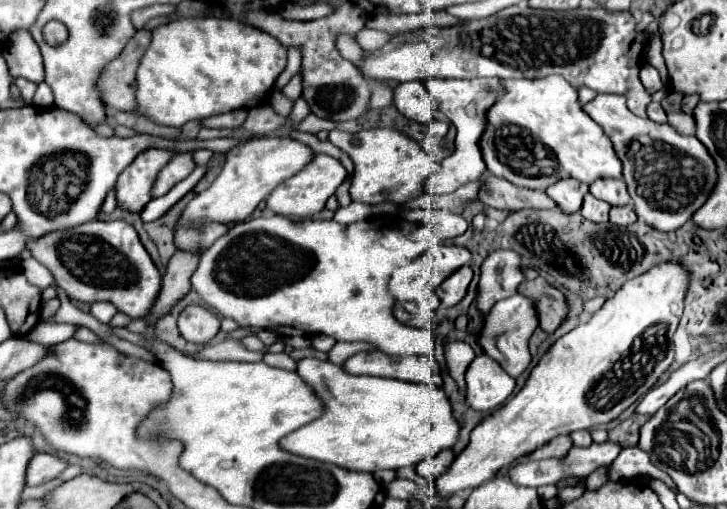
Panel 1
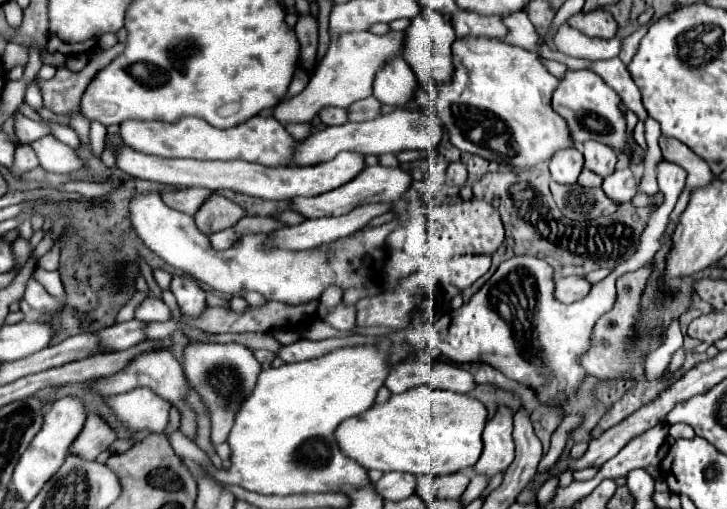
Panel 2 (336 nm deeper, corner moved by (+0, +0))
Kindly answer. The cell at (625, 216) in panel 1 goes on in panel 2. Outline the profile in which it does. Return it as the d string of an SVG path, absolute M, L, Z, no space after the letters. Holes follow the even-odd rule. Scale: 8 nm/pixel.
M622 167L622 169L616 169L612 175L604 177L602 189L610 199L624 205L624 203L630 203L632 197L638 193L638 181L640 181L638 175L630 167Z

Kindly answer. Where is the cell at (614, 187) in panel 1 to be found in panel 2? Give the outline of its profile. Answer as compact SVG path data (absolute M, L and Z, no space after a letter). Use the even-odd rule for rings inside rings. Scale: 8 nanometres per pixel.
M586 141L584 143L584 161L586 161L584 167L588 167L590 171L596 171L600 177L606 177L616 167L616 153L604 143Z

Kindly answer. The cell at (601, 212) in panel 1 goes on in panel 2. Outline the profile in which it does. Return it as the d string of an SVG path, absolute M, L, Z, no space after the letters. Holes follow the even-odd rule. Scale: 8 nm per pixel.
M584 169L584 171L580 173L578 183L580 183L580 185L584 185L584 187L600 187L602 177L600 177L600 175L596 175L596 173L592 173L590 169Z

